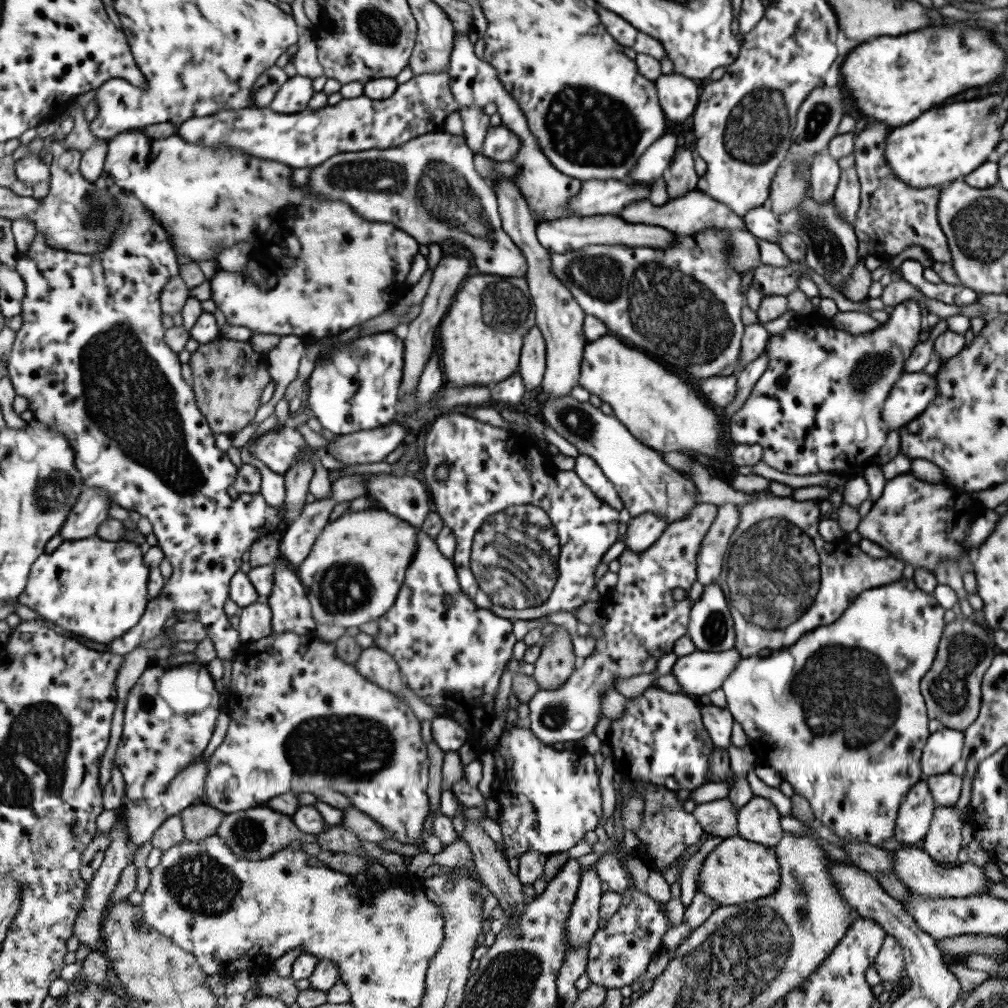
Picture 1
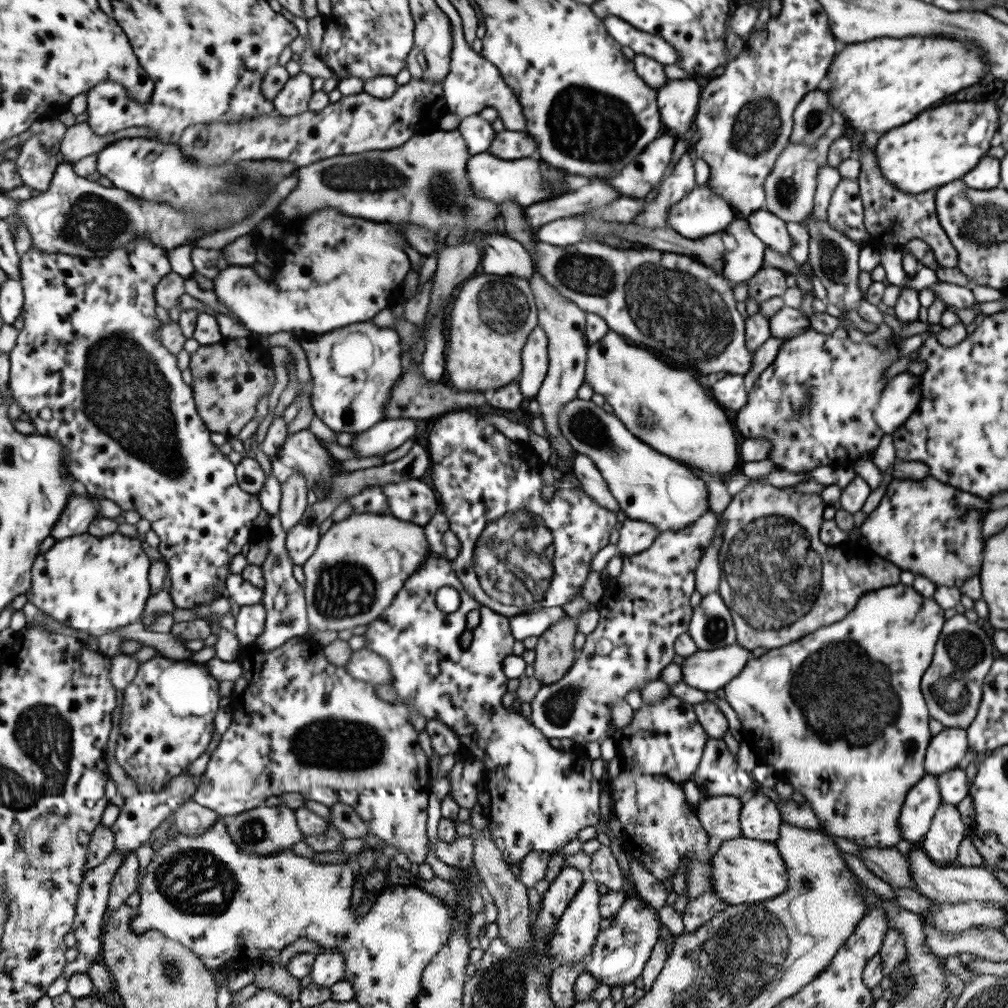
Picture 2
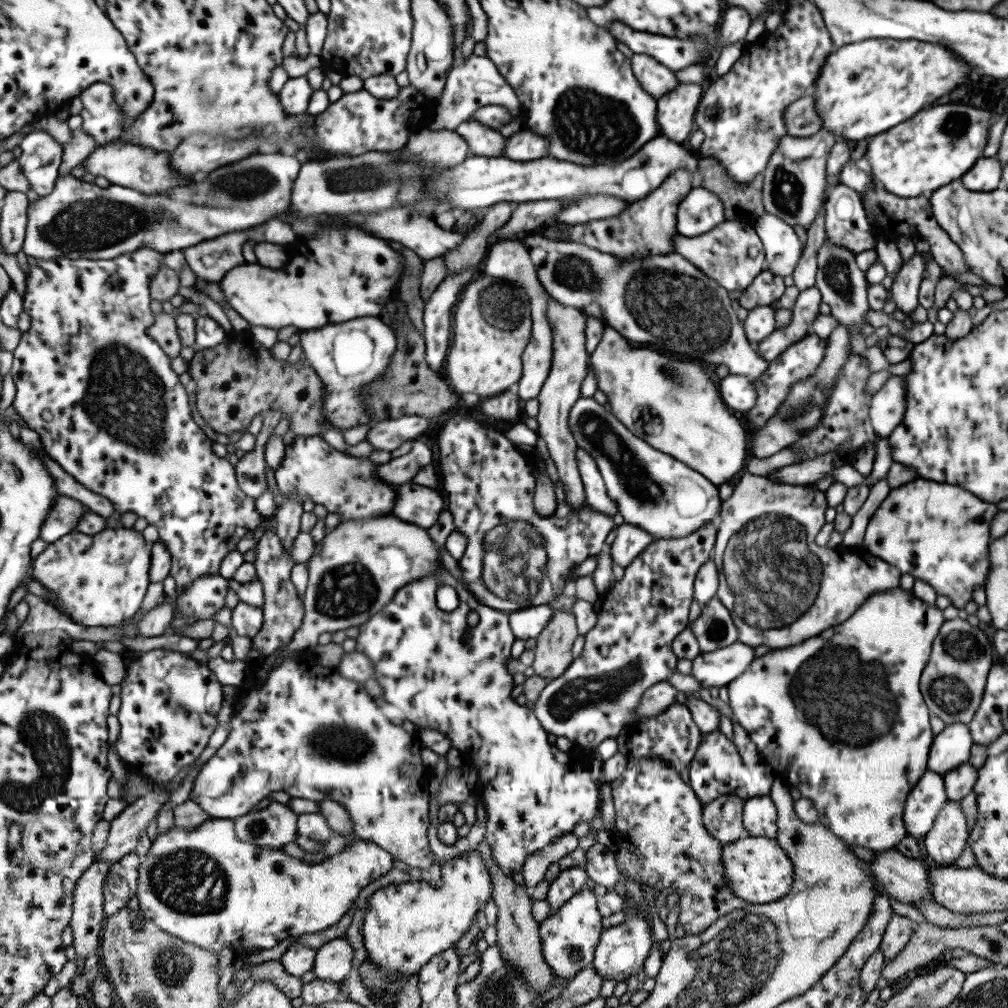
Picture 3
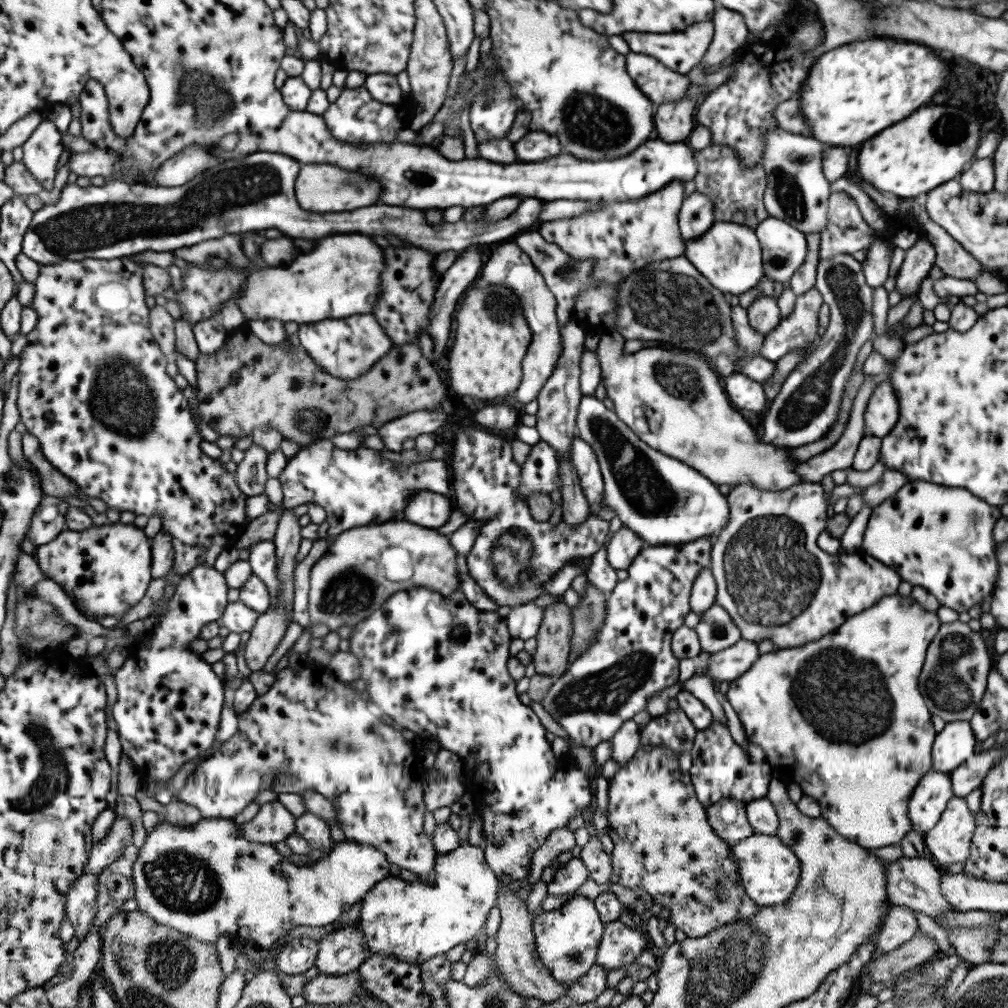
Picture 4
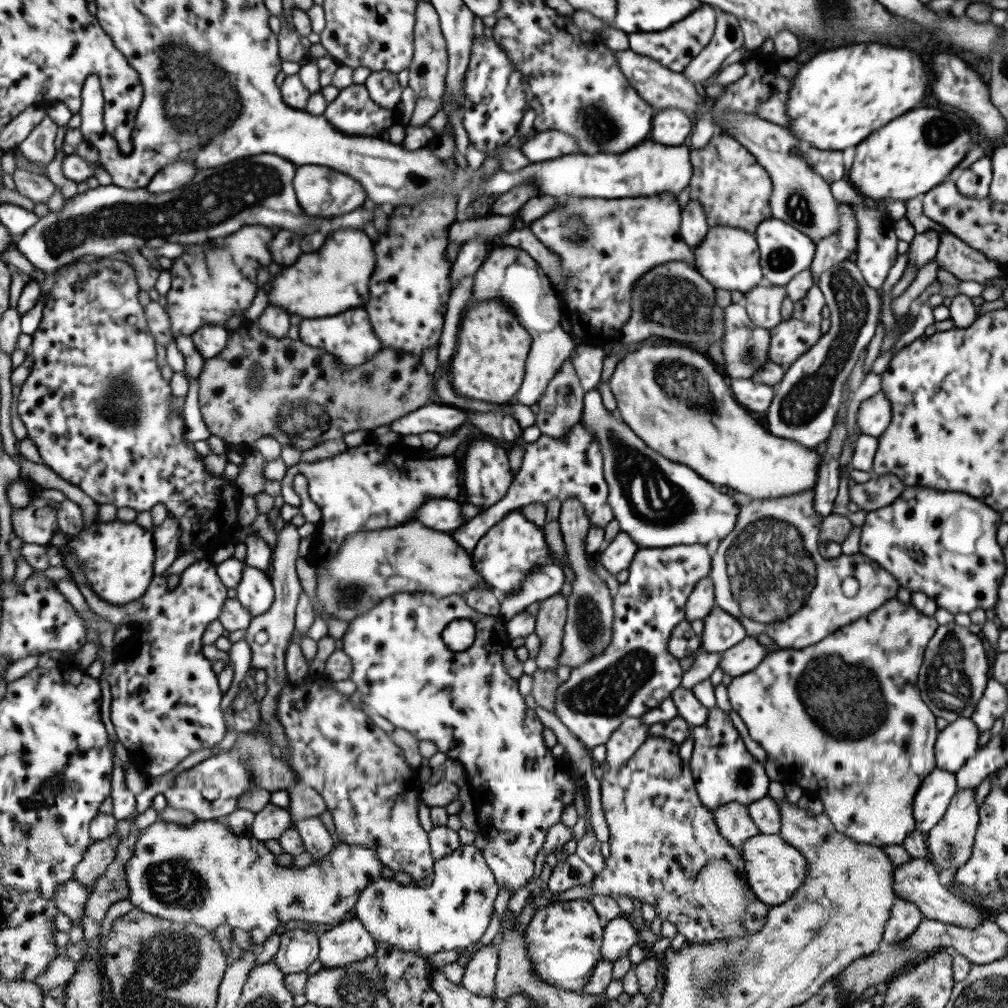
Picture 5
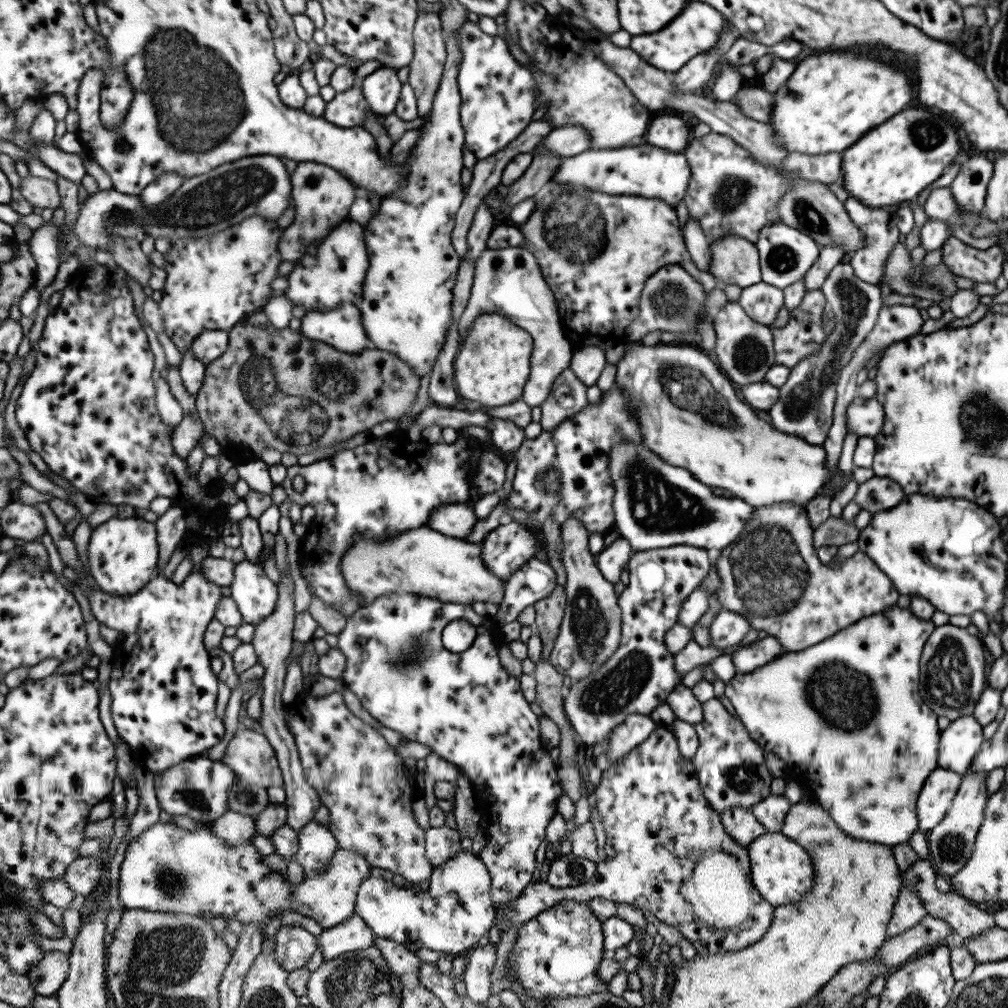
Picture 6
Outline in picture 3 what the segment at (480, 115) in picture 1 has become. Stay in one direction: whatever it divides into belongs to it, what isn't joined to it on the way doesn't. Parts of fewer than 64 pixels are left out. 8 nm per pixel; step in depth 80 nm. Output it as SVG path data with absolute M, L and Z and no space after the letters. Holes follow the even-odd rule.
M476 120L462 122L454 131L465 139L470 155L501 157L506 140L499 132L491 130Z

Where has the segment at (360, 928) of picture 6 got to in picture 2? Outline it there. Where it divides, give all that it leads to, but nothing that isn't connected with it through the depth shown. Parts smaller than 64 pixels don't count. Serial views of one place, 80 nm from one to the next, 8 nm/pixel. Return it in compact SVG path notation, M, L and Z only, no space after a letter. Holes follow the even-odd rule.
M335 947L319 949L312 973L312 982L329 988L344 978L344 954Z

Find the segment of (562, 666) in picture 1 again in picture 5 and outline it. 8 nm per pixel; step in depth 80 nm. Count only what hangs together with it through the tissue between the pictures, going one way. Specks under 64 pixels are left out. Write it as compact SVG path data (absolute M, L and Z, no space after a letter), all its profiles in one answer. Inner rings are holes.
M561 593L539 601L537 614L534 616L534 633L539 639L539 650L534 661L540 669L553 669L558 664L562 651L561 639L566 619L566 600Z

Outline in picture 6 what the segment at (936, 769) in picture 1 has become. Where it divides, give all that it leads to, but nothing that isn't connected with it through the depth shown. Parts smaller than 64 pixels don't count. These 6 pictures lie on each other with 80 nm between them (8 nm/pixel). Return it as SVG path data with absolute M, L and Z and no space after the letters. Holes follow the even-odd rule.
M973 715L950 721L947 728L940 731L937 767L963 776L984 742L981 728Z

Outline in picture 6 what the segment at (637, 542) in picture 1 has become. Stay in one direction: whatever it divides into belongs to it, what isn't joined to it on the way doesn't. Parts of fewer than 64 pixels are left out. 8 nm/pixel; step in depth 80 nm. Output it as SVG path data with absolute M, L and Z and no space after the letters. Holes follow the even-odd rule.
M619 536L595 555L595 566L607 582L614 584L619 581L623 566L628 565L630 552L630 544Z

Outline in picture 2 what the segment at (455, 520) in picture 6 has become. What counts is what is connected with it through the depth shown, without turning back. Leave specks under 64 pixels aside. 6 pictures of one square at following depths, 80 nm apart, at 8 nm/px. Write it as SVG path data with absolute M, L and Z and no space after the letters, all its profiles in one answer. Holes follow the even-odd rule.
M403 480L390 482L380 488L387 501L387 513L397 520L423 527L439 510L435 492L427 481Z

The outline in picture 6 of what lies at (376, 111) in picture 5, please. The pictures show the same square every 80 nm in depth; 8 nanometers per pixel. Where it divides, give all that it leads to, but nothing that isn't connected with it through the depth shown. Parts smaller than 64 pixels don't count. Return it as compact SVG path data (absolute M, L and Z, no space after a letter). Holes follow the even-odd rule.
M355 82L351 88L335 93L335 96L325 103L322 117L339 128L363 128L366 110L370 108L362 95L359 83Z

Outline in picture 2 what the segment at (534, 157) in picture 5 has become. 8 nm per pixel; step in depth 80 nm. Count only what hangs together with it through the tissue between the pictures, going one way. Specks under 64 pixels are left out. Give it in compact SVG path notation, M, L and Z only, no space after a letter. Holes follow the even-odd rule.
M503 130L495 133L487 153L501 160L527 158L537 151L535 139L526 131Z

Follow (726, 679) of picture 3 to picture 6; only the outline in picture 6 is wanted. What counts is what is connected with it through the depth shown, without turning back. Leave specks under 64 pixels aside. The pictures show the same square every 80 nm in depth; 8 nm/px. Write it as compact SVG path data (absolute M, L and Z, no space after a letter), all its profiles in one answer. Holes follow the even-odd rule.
M766 635L762 639L756 639L748 645L732 651L731 658L737 673L748 673L754 671L770 660L781 656L786 650L773 638Z

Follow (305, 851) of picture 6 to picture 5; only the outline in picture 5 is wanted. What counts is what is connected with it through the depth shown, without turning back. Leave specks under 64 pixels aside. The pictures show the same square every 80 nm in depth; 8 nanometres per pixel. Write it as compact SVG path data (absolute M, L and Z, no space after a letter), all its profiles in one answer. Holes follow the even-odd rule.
M318 816L301 820L294 826L305 841L306 850L312 855L312 864L318 863L324 855L333 850L335 843Z

